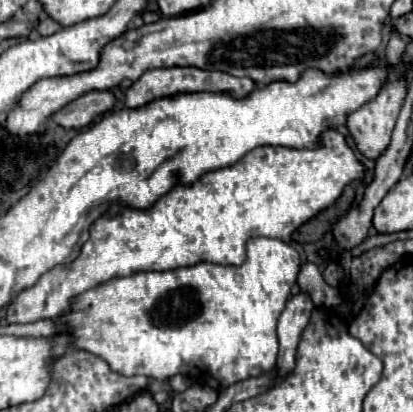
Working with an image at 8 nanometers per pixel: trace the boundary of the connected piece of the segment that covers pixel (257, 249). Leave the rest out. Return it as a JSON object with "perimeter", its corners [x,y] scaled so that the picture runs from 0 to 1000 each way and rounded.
{"perimeter":[[[603,578],[598,631],[584,646],[472,641],[409,660],[337,660],[308,675],[278,675],[249,694],[220,699],[148,772],[167,782],[172,806],[191,811],[182,845],[245,864],[269,898],[298,913],[346,908],[385,927],[443,908],[477,932],[545,947],[550,937],[656,903],[671,879],[671,777],[685,757],[705,694],[714,689],[729,631],[724,612],[671,578]]]}

